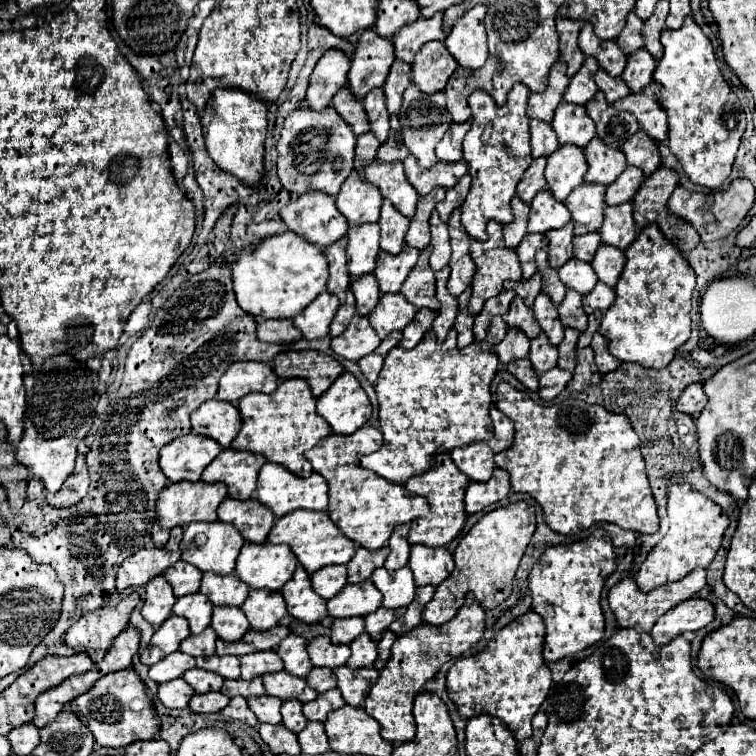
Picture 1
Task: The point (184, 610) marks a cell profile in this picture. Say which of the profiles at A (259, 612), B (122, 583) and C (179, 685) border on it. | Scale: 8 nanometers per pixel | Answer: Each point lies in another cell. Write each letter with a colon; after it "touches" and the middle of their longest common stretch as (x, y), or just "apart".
A: apart
B: apart
C: apart

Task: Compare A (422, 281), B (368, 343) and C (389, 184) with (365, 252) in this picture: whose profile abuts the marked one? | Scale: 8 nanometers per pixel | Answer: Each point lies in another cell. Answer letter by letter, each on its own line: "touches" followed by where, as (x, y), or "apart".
A: apart
B: apart
C: apart

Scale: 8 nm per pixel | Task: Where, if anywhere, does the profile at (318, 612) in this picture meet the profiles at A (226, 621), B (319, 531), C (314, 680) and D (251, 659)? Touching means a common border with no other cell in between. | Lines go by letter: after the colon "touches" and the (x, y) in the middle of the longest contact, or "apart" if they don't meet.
A: apart
B: touches (303, 568)
C: apart
D: apart

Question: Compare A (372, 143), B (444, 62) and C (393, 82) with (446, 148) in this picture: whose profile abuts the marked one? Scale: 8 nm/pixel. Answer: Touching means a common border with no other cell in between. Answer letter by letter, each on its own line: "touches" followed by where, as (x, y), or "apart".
A: apart
B: apart
C: apart

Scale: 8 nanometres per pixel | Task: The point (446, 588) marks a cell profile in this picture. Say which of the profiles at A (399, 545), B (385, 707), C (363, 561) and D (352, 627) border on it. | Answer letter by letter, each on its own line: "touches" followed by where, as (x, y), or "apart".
A: apart
B: touches (457, 611)
C: apart
D: apart

